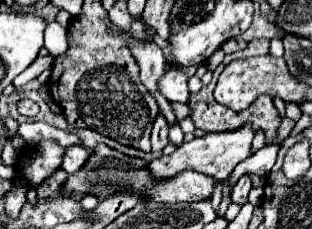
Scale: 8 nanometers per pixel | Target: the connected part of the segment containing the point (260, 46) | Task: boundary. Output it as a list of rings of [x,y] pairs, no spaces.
[[[252,39],[248,41],[248,47],[242,49],[242,51],[236,51],[236,53],[230,53],[224,57],[224,61],[218,65],[218,69],[214,71],[214,77],[218,77],[222,73],[222,69],[234,61],[234,59],[240,59],[240,57],[254,57],[254,55],[268,55],[270,53],[270,39]]]

